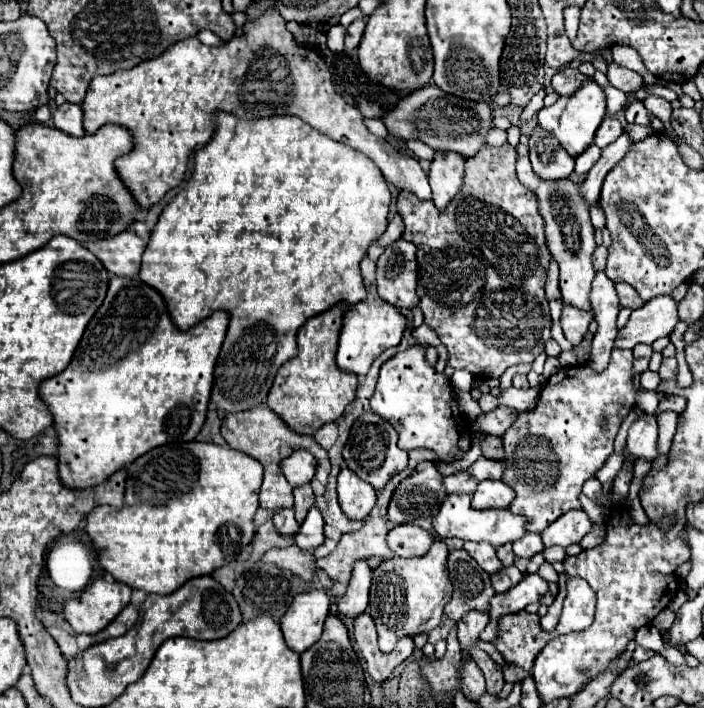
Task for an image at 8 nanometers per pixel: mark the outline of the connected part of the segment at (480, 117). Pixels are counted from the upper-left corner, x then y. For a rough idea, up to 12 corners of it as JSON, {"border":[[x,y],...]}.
{"border":[[436,86],[402,98],[382,122],[396,138],[470,158],[492,128],[488,104]]}

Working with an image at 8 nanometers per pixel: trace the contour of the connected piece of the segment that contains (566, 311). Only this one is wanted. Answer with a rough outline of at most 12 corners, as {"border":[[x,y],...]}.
{"border":[[564,304],[564,336],[574,346],[584,340],[594,316]]}

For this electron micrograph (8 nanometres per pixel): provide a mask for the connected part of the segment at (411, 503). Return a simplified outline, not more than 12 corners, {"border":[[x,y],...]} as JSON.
{"border":[[420,462],[394,490],[392,524],[438,514],[446,488],[436,464]]}

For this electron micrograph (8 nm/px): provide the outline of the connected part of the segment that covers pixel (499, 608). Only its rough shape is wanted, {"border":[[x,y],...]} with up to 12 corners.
{"border":[[538,574],[524,576],[508,592],[490,600],[490,620],[482,641],[497,636],[497,622],[538,602],[548,582]]}

